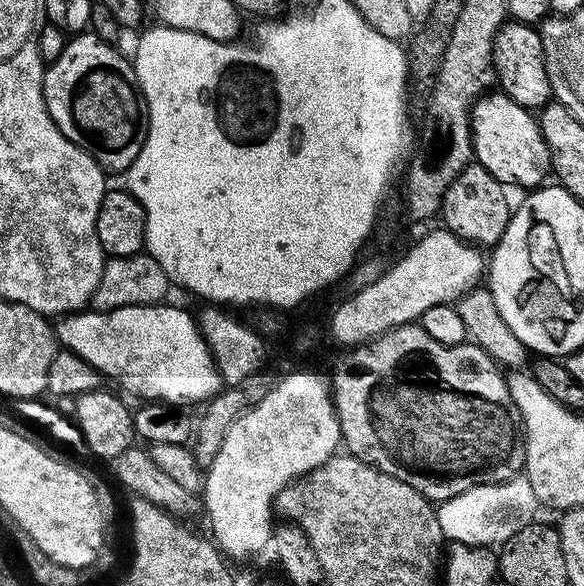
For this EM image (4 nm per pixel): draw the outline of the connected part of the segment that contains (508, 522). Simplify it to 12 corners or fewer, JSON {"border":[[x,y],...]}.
{"border":[[528,478],[436,507],[445,540],[492,549],[537,503]]}

